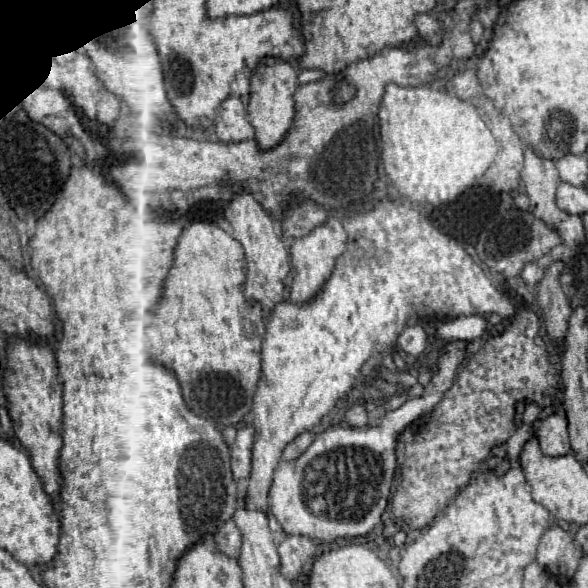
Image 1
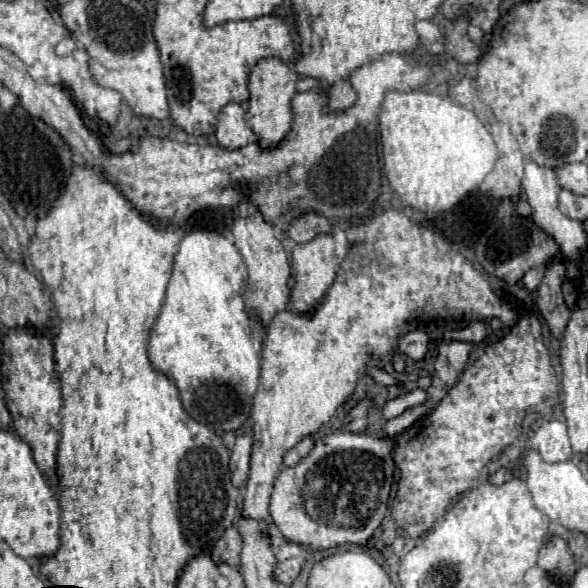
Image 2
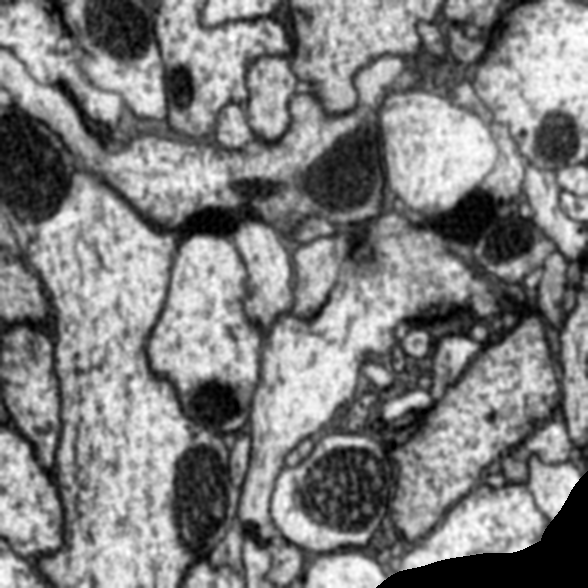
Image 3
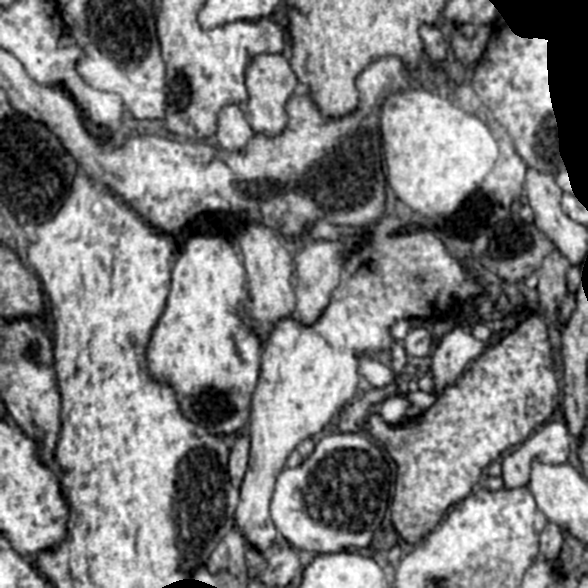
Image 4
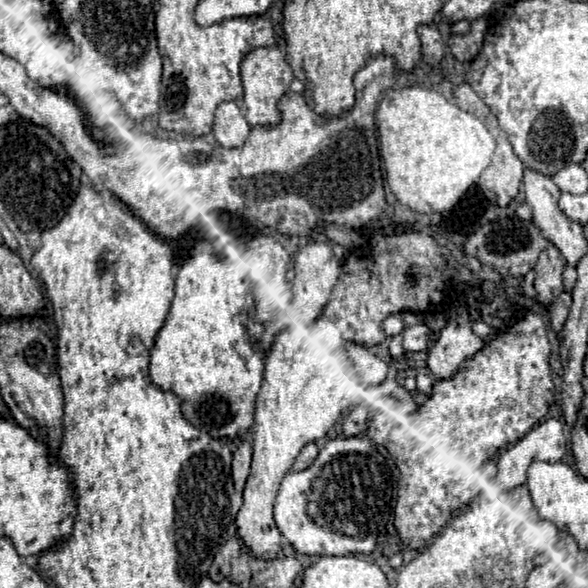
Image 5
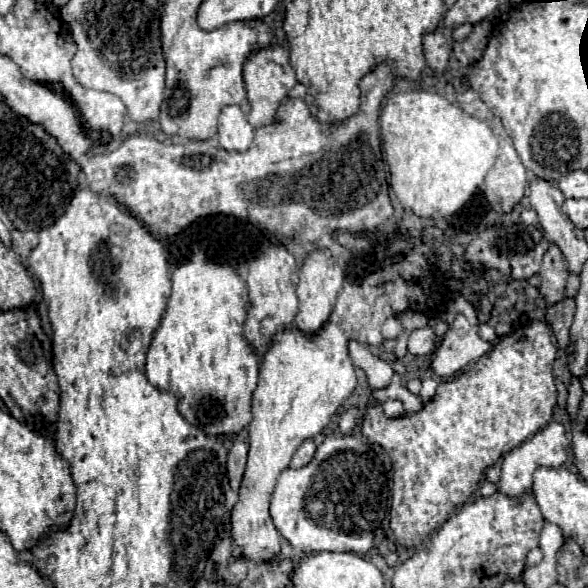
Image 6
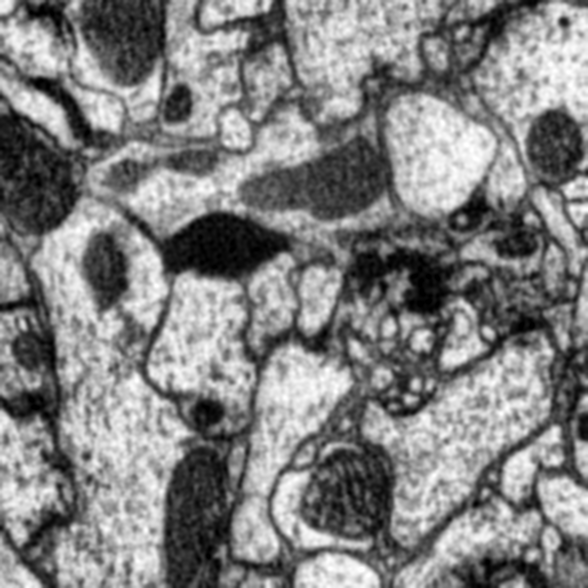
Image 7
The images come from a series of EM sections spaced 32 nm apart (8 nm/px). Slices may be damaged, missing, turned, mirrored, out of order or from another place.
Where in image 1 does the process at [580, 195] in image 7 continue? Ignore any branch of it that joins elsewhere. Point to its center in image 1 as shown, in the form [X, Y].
[574, 169]

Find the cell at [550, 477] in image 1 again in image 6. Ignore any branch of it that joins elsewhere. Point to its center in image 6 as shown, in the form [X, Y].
[564, 499]

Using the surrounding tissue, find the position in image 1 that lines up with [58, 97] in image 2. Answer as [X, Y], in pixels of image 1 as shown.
[58, 102]

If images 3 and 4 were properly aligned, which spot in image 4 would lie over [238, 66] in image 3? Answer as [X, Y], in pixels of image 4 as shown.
[238, 66]

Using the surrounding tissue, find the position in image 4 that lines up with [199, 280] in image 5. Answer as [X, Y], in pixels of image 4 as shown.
[195, 277]

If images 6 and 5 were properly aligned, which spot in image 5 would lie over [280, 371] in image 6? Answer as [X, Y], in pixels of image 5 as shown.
[284, 374]

